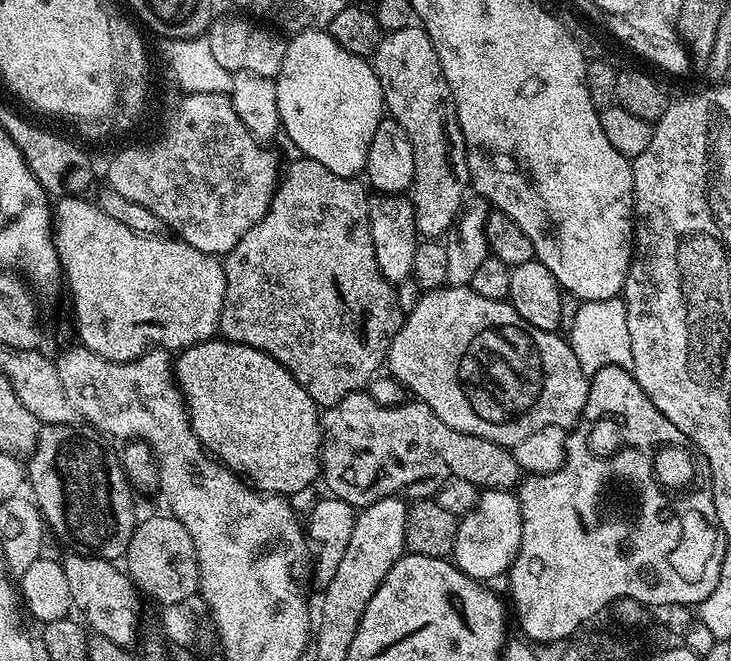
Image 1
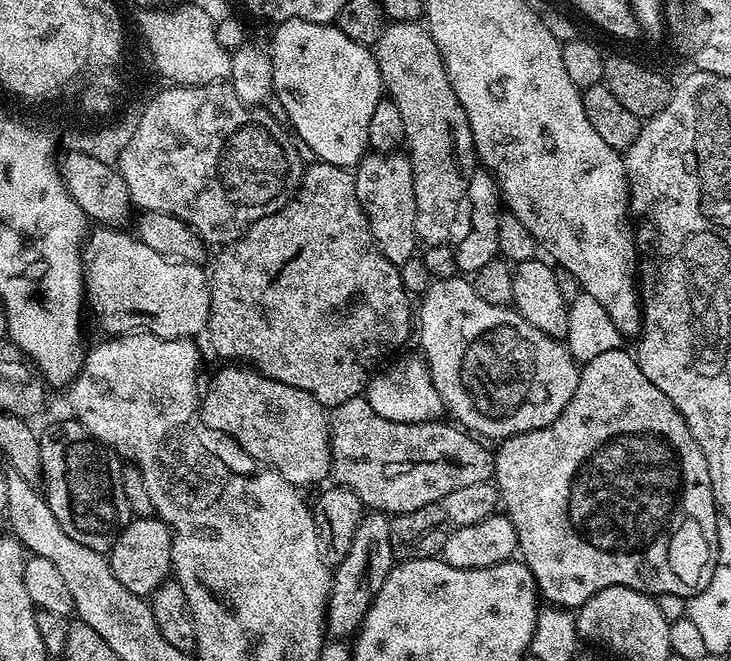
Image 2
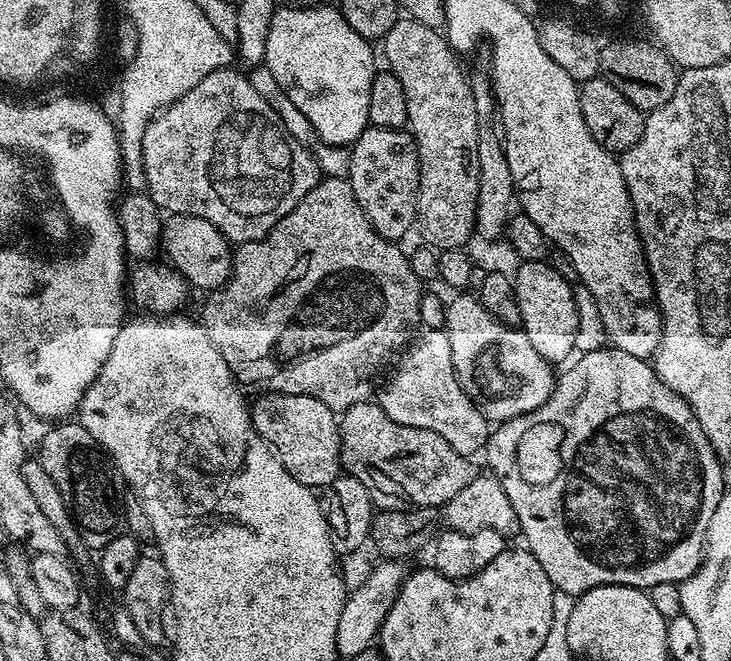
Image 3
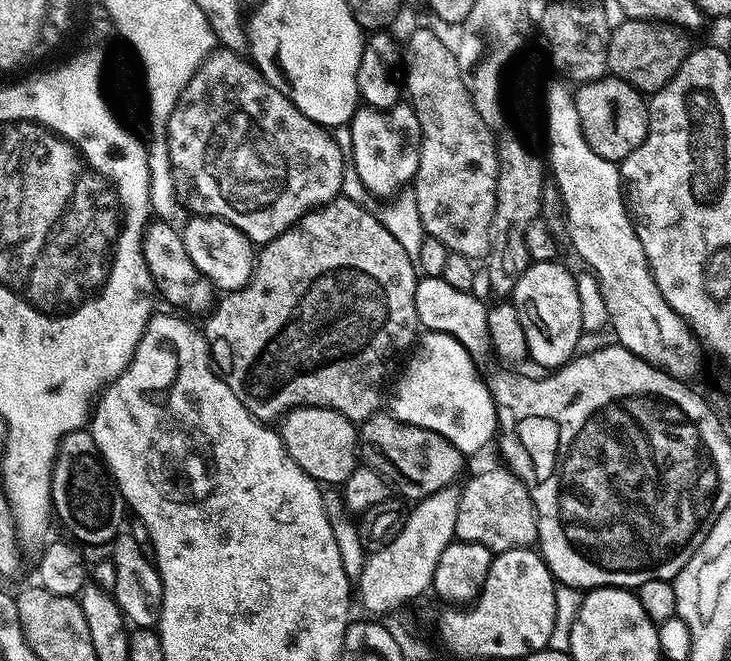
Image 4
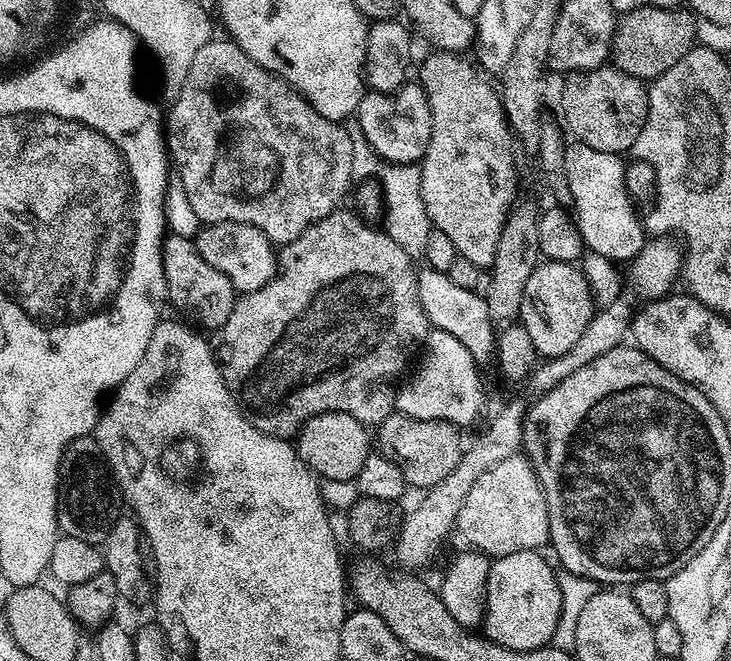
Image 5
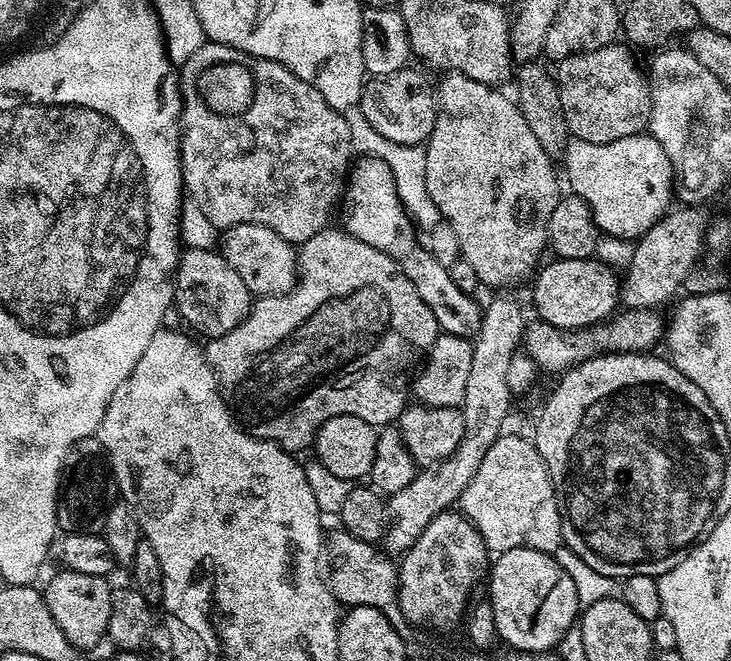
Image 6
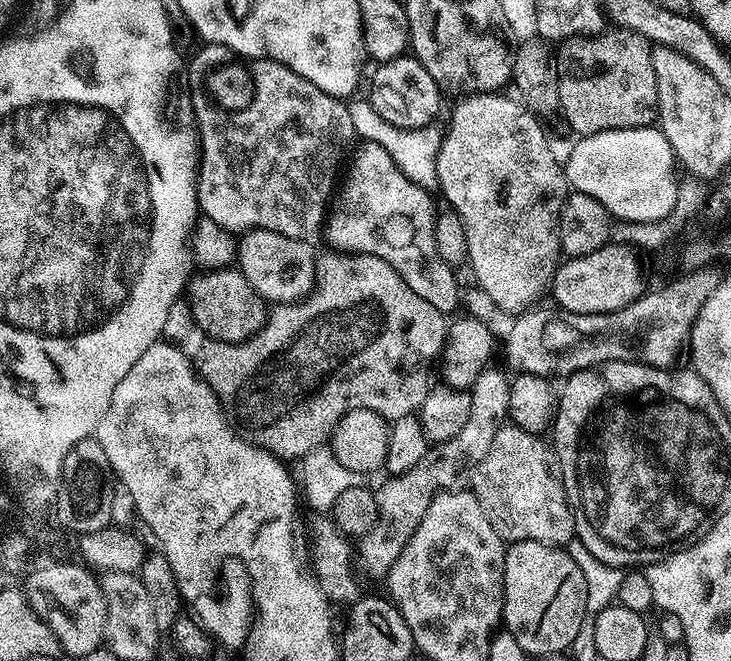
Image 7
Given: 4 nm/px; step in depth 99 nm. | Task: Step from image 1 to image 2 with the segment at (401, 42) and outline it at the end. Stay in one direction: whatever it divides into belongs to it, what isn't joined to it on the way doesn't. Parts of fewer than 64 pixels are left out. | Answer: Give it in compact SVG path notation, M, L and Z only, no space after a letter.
M392 22L374 45L380 83L402 113L406 155L412 161L416 199L416 239L421 245L455 246L470 230L468 187L477 167L470 122L450 86L442 54L423 23Z

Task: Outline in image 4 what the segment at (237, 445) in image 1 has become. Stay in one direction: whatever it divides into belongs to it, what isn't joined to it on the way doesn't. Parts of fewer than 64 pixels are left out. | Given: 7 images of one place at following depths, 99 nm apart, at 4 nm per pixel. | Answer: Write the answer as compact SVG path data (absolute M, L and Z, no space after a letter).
M294 408L284 413L278 431L290 458L321 486L342 486L358 466L358 428L329 408Z

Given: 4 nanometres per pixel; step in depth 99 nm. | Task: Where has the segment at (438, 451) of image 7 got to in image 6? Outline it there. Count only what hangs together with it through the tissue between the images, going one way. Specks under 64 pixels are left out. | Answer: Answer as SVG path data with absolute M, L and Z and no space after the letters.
M508 294L493 295L490 306L482 310L480 331L476 333L472 345L473 362L462 405L464 437L458 450L454 450L450 458L446 458L431 470L417 471L406 490L398 490L387 497L388 529L384 532L382 544L389 553L407 552L414 546L414 542L418 542L422 530L430 526L433 518L449 511L459 501L466 486L470 486L470 478L478 474L478 466L482 466L486 450L494 446L497 437L505 429L504 419L507 418L508 407L514 400L514 394L506 382L506 374L510 370L510 358L517 355L525 339L526 319L524 320L524 312L520 309L519 302L512 296L504 295Z

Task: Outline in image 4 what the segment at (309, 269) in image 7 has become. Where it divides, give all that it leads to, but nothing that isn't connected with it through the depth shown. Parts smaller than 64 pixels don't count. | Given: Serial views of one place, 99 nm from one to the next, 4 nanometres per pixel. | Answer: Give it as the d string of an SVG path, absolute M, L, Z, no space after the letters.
M192 214L184 221L182 235L190 260L213 289L227 294L246 286L252 276L254 245L246 234L242 234L242 230L217 216Z

